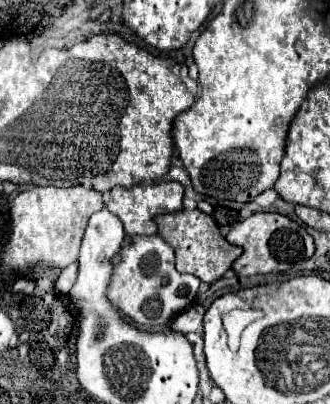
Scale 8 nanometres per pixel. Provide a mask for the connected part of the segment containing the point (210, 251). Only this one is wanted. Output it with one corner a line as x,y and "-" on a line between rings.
183,209
177,213
165,213
157,217
159,235
175,249
177,269
181,273
191,273
199,277
203,283
213,283
221,279
233,265
233,261
243,253
241,247
231,245
219,231
219,225
211,215
205,215
199,209

